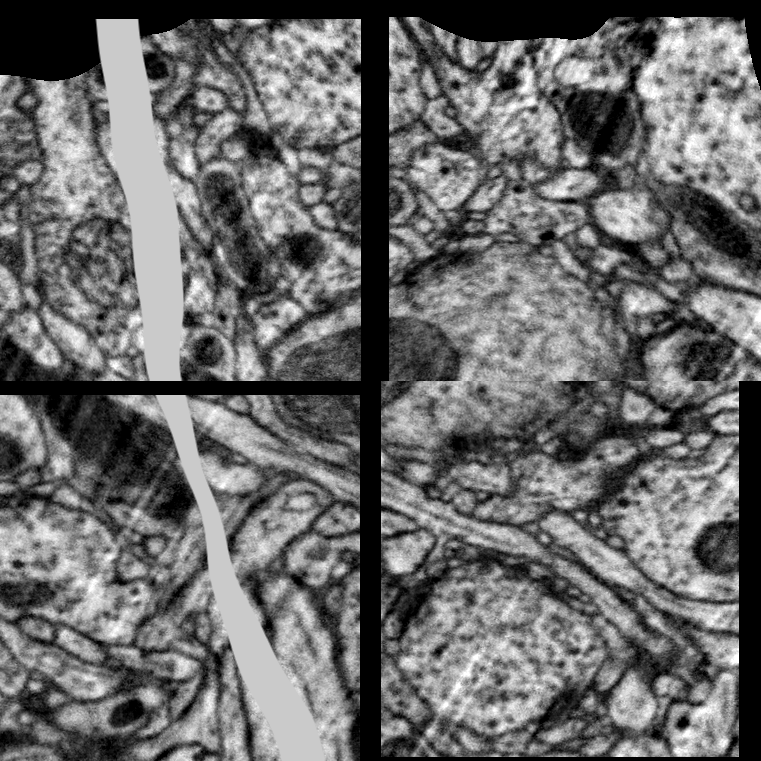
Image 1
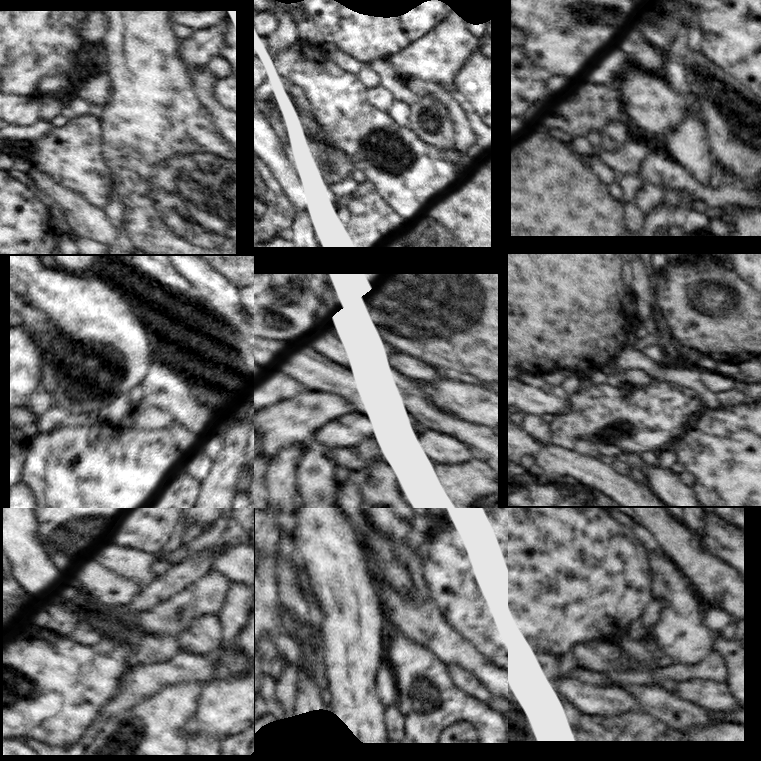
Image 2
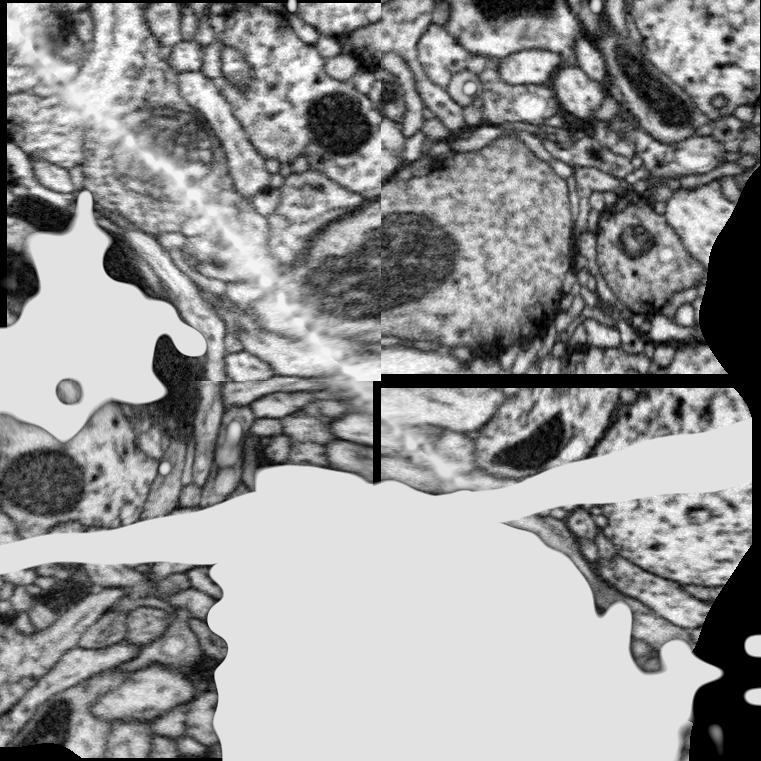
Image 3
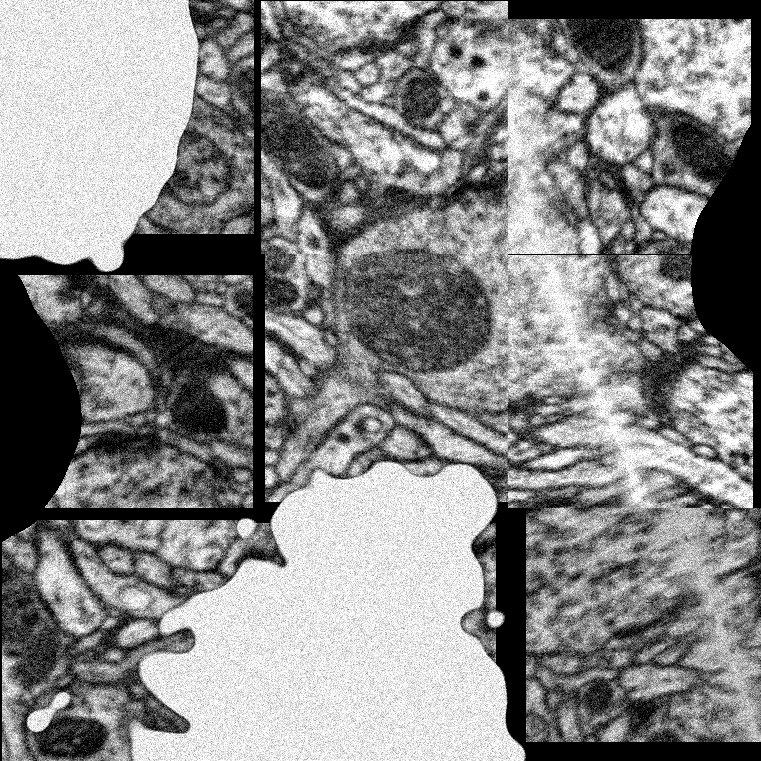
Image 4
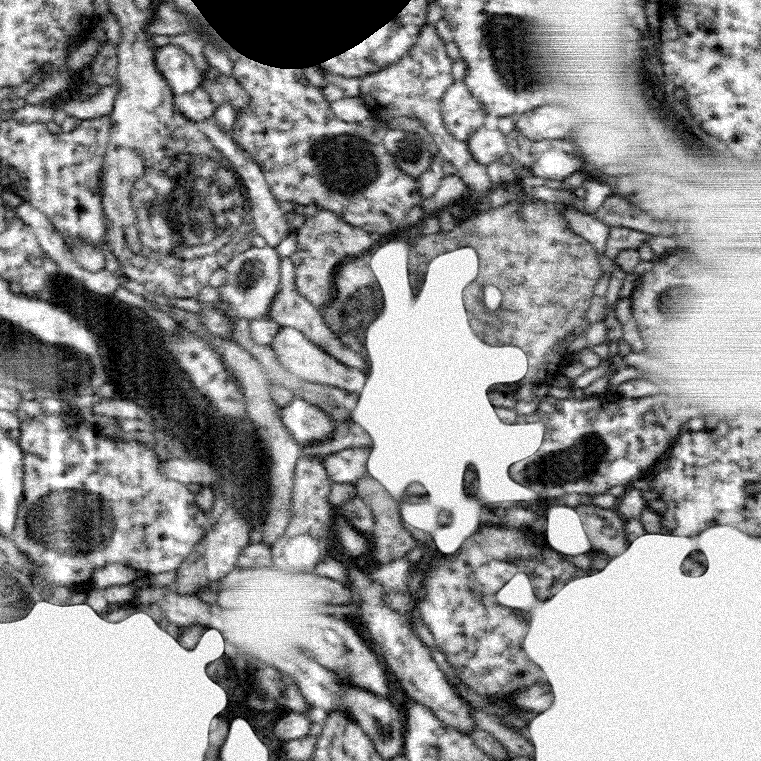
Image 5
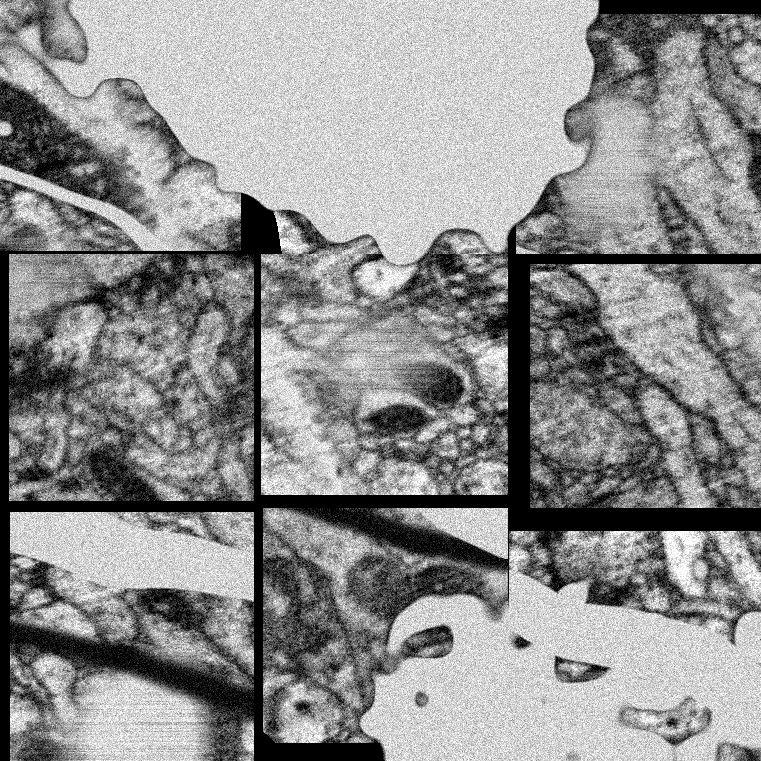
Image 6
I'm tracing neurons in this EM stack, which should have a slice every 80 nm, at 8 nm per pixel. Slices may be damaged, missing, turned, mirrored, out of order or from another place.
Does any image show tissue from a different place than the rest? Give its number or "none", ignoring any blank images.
6

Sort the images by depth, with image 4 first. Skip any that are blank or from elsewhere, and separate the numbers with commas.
4, 1, 2, 3, 5

